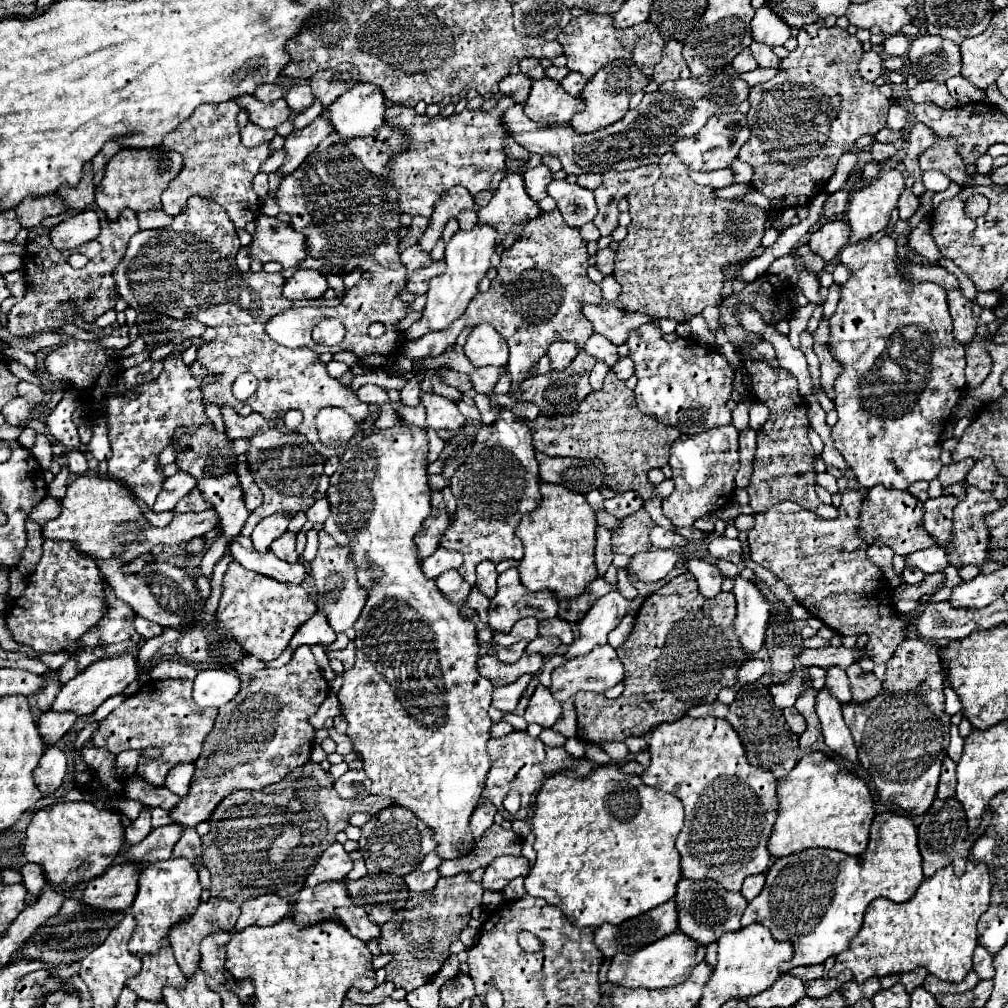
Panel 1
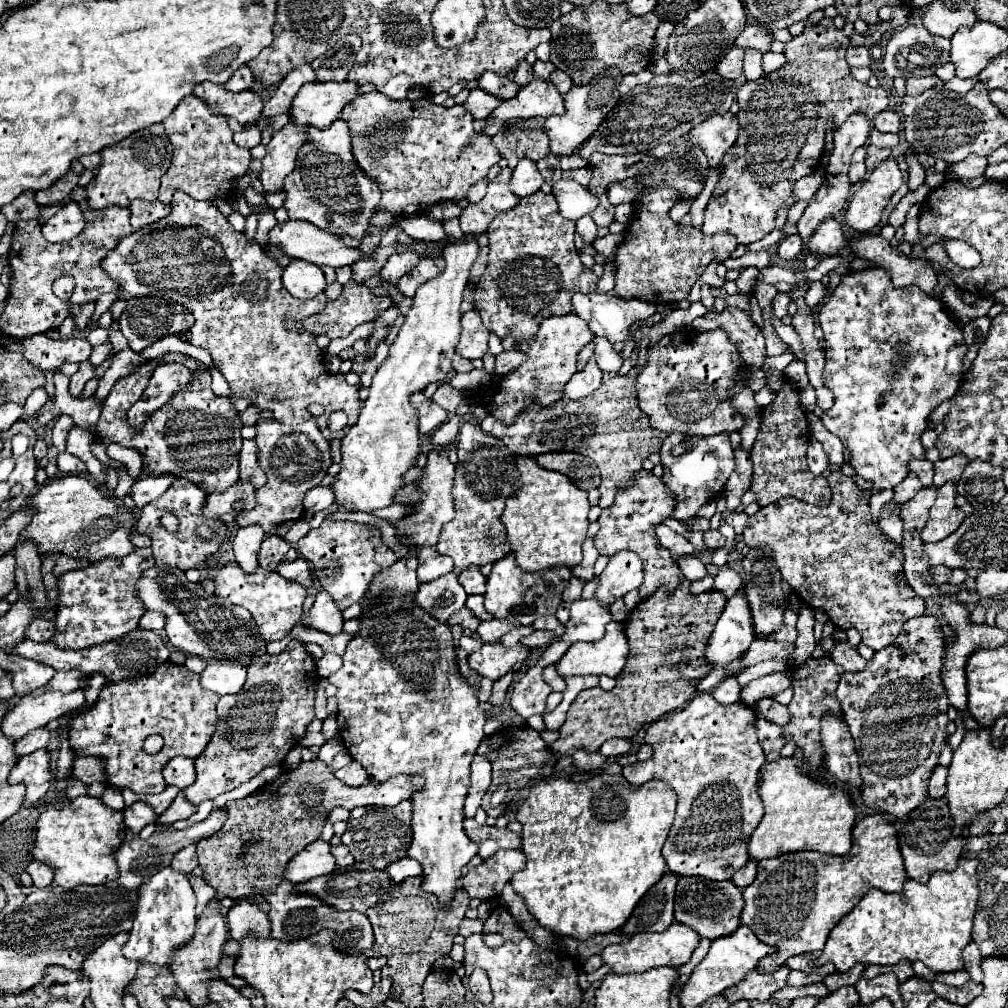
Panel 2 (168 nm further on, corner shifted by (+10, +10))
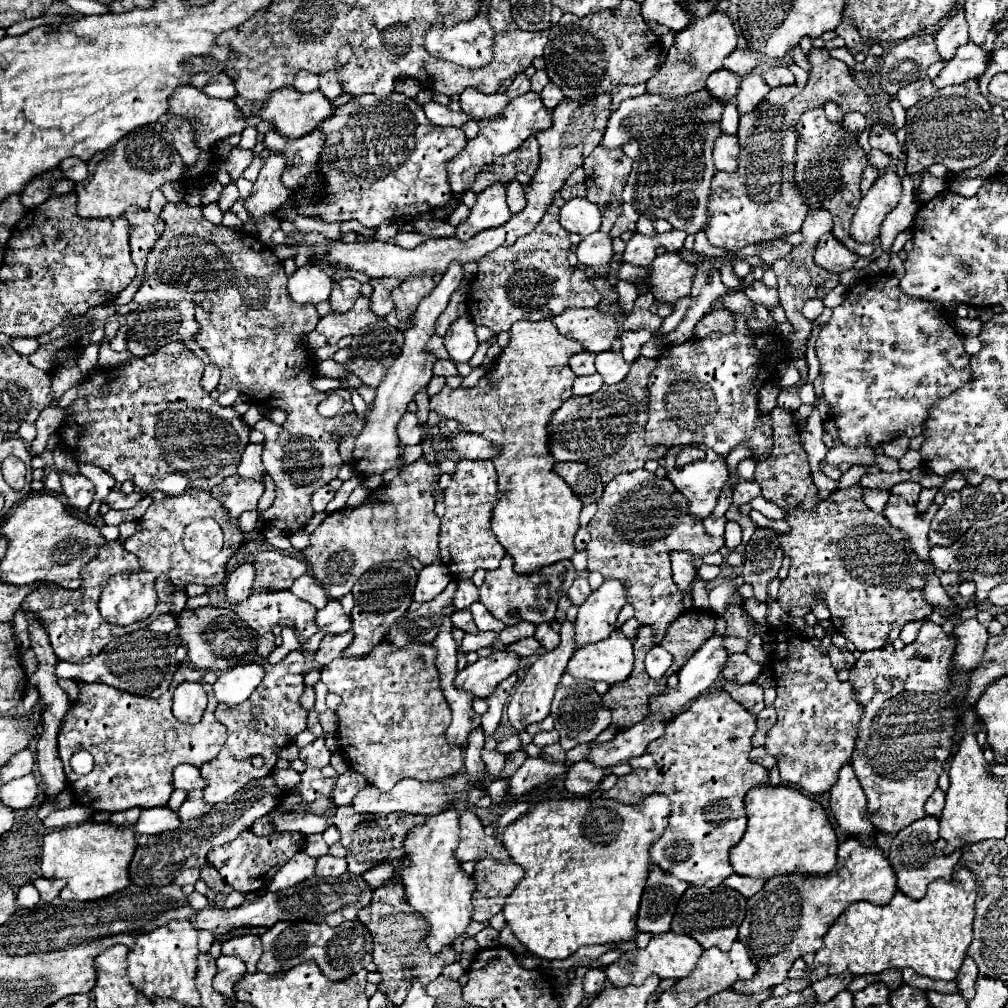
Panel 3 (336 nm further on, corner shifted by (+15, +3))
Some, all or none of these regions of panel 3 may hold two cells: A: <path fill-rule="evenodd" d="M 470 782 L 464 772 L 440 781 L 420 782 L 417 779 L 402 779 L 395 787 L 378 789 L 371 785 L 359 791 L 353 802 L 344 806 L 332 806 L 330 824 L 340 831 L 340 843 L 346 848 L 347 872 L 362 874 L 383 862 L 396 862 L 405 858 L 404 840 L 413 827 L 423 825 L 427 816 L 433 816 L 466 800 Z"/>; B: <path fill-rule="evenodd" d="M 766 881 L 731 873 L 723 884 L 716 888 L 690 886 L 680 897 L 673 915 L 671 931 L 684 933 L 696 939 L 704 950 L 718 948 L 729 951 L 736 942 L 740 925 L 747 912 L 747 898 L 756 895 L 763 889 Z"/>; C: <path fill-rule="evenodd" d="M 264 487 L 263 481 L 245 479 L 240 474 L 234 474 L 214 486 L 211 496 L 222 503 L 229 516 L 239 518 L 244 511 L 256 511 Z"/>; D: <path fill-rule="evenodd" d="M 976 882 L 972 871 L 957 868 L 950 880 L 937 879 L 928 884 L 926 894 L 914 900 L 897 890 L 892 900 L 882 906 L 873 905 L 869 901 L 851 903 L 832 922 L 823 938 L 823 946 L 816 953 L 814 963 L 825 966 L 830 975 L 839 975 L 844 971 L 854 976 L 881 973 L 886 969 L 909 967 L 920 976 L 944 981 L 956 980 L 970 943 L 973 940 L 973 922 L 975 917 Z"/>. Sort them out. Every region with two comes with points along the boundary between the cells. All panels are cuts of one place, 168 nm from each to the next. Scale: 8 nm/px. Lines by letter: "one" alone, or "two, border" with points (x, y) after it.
A: two, border (352, 803), (357, 812), (386, 814), (403, 811), (426, 816)
B: two, border (723, 884), (734, 888), (746, 898)
C: one
D: one

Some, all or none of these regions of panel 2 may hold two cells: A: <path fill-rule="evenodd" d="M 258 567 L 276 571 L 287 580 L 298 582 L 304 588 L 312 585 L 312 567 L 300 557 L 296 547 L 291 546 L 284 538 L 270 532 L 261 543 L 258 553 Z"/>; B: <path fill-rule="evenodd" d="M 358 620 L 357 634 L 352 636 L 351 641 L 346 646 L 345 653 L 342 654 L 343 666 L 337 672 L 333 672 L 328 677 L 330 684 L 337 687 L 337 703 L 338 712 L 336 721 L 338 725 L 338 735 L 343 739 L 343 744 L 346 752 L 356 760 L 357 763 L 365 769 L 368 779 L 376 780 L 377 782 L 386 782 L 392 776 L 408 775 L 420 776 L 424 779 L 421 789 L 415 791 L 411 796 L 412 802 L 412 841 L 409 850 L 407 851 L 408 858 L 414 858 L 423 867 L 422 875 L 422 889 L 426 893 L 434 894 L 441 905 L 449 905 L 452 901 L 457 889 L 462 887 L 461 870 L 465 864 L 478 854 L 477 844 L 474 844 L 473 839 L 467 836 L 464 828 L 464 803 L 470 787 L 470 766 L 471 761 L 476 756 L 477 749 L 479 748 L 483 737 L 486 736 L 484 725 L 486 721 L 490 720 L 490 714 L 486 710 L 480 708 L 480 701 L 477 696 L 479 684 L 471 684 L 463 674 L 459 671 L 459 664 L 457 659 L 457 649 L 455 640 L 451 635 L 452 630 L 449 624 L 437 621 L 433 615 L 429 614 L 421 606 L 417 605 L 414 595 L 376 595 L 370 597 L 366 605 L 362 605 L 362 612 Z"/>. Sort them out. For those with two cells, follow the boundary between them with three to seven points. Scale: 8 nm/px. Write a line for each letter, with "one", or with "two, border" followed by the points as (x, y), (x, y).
A: two, border (299, 557), (283, 561), (276, 570)
B: one

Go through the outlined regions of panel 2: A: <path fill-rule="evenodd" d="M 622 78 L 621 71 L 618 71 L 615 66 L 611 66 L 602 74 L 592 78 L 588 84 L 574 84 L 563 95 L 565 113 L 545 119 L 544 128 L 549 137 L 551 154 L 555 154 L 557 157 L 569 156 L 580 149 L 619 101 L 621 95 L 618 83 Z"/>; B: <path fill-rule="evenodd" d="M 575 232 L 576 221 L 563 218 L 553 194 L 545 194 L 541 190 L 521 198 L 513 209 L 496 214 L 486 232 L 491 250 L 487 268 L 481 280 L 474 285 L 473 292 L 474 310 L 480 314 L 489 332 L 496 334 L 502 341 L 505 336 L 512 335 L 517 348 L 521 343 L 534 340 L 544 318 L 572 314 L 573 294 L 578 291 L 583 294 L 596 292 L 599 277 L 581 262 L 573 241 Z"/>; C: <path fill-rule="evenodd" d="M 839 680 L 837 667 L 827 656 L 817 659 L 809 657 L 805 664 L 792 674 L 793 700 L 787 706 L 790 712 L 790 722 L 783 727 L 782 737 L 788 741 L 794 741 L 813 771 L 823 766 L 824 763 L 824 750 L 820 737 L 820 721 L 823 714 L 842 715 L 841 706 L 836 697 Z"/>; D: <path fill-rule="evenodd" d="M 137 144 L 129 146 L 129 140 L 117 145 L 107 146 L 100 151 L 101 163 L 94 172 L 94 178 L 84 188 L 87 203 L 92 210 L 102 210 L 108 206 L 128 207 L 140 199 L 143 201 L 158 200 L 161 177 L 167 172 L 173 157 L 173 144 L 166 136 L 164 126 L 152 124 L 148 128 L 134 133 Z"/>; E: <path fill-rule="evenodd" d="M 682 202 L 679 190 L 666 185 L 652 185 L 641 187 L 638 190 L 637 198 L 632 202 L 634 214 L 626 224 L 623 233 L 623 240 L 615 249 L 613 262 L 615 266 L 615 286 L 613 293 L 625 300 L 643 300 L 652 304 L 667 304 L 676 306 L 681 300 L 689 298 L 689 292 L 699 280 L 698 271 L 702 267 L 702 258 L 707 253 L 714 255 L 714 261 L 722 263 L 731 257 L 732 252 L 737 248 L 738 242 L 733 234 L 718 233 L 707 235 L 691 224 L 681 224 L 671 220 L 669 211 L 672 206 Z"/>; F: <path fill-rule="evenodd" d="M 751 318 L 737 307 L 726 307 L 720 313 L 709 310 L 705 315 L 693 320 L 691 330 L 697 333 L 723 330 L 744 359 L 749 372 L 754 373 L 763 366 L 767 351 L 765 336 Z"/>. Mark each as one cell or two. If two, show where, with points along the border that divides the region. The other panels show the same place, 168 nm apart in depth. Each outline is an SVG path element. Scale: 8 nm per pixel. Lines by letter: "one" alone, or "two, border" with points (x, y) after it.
A: one
B: one
C: one
D: one
E: one
F: one

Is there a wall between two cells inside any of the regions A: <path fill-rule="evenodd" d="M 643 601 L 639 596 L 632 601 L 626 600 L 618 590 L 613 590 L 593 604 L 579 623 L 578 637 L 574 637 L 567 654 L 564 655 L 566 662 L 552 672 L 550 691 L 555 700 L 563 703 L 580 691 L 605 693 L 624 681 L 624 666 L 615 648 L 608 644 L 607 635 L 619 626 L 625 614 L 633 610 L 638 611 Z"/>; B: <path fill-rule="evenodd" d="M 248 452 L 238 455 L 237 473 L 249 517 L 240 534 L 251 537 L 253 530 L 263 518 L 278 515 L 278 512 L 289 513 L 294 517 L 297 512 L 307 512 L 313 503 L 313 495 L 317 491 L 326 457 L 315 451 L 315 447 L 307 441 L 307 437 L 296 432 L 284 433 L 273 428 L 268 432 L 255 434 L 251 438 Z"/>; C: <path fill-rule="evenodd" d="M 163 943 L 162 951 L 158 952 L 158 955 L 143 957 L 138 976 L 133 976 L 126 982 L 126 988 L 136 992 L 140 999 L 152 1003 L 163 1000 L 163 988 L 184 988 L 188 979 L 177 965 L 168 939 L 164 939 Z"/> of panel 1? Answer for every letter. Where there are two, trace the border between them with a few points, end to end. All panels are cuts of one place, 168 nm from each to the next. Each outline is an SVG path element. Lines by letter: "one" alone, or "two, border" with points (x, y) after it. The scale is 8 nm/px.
A: two, border (607, 644), (600, 644), (584, 655), (578, 655), (566, 661)
B: two, border (246, 454), (250, 473), (263, 496), (262, 503), (250, 513)
C: one

